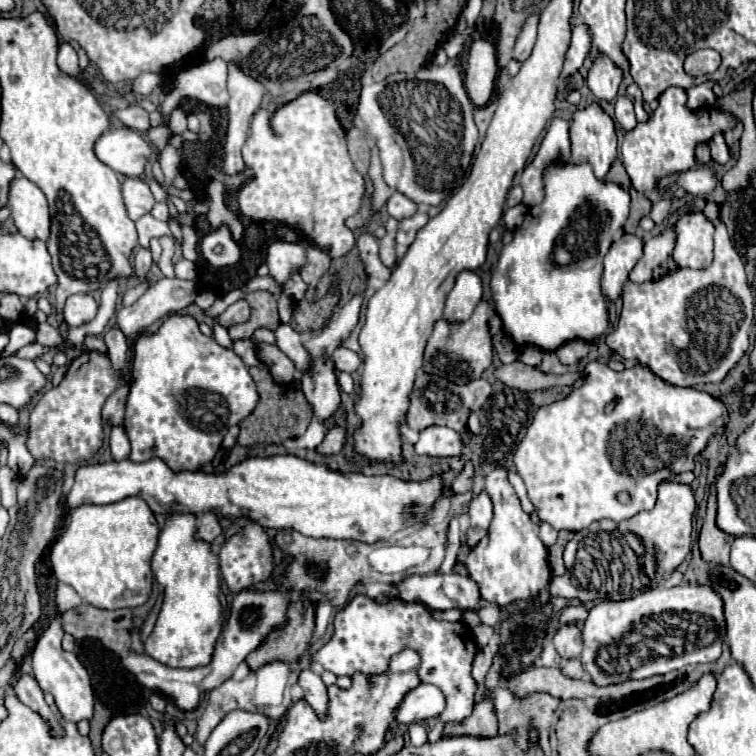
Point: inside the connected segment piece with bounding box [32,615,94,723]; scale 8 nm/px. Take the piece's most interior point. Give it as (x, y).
(58, 672)

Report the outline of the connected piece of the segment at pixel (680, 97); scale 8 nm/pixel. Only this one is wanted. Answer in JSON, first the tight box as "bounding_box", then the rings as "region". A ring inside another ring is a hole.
{"bounding_box":[622,87,736,191],"region":[[[668,87],[658,101],[660,105],[650,115],[650,121],[638,123],[638,127],[628,131],[622,141],[622,163],[636,191],[654,189],[660,179],[672,173],[688,171],[692,167],[694,147],[698,143],[710,141],[714,133],[726,131],[736,123],[732,115],[712,107],[702,107],[696,111],[686,109],[686,91],[680,87]]]}

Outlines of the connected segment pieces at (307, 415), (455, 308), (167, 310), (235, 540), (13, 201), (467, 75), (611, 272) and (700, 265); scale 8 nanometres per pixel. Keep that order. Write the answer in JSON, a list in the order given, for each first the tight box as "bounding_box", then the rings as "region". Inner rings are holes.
[{"bounding_box":[238,367,312,445],"region":[[[252,367],[250,375],[258,387],[258,395],[260,401],[256,405],[256,409],[240,423],[240,435],[238,435],[238,445],[256,445],[256,443],[276,443],[280,445],[284,439],[292,439],[298,437],[306,431],[308,423],[312,421],[312,409],[308,405],[308,401],[304,399],[302,391],[296,387],[288,387],[288,385],[278,385],[272,381],[270,371],[266,369],[258,369]],[[294,415],[294,423],[288,423],[288,417]]]},{"bounding_box":[444,271,482,323],"region":[[[462,271],[456,279],[456,285],[446,297],[446,307],[444,307],[444,321],[448,323],[460,323],[466,321],[478,301],[482,299],[482,283],[480,277],[472,271]]]},{"bounding_box":[116,279,198,335],"region":[[[162,279],[156,281],[132,307],[120,309],[116,313],[116,327],[126,335],[138,335],[148,325],[158,319],[164,319],[190,303],[194,303],[198,289],[198,279]]]},{"bounding_box":[220,521,274,593],"region":[[[248,521],[248,525],[242,527],[240,533],[228,537],[220,545],[220,567],[222,567],[222,577],[230,589],[230,593],[238,593],[250,585],[268,581],[272,577],[274,569],[274,543],[264,531],[262,525],[256,521]]]},{"bounding_box":[8,177,50,239],"region":[[[14,177],[12,185],[10,185],[10,193],[8,193],[8,207],[12,209],[12,219],[16,229],[28,237],[28,239],[48,239],[50,233],[50,213],[48,213],[48,201],[42,193],[42,189],[38,185],[34,185],[32,181],[28,181],[26,177]]]},{"bounding_box":[464,39,498,107],"region":[[[478,39],[470,45],[464,69],[464,87],[476,107],[484,107],[494,93],[498,75],[498,59],[492,43]]]},{"bounding_box":[602,233,642,301],"region":[[[624,233],[618,241],[612,243],[610,251],[604,257],[602,273],[602,293],[608,301],[616,301],[622,295],[622,285],[628,279],[628,273],[634,269],[642,257],[642,239],[638,235]]]},{"bounding_box":[672,213,714,269],"region":[[[690,213],[676,223],[676,247],[672,259],[680,267],[704,269],[712,263],[712,235],[714,225],[704,217],[704,213]]]}]

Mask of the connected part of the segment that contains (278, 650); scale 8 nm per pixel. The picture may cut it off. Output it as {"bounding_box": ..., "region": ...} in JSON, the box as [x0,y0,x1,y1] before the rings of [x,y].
{"bounding_box":[246,601,314,671],"region":[[[292,601],[288,617],[290,621],[286,629],[272,631],[258,651],[252,651],[246,657],[250,671],[258,671],[260,665],[268,665],[272,661],[296,663],[304,655],[314,631],[314,607],[308,601]]]}

